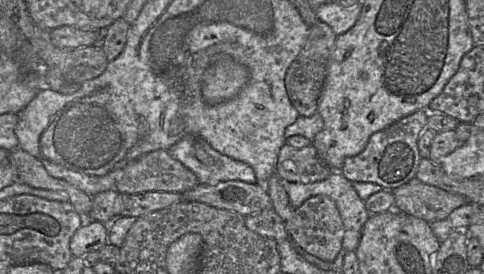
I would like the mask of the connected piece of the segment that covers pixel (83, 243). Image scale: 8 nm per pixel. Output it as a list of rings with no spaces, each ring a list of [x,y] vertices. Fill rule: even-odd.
[[[92,220],[81,226],[70,240],[70,251],[73,257],[84,257],[92,251],[100,251],[109,244],[109,224]]]

